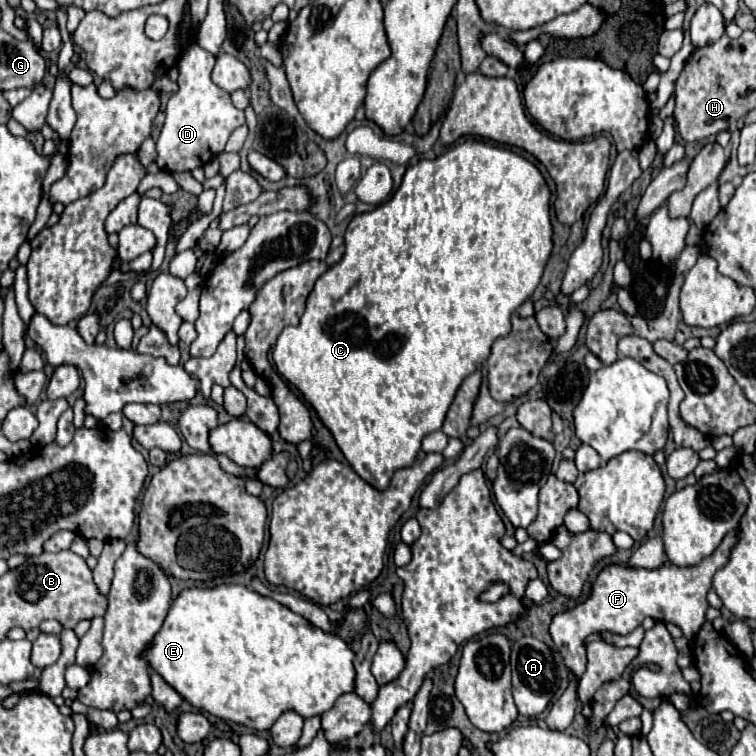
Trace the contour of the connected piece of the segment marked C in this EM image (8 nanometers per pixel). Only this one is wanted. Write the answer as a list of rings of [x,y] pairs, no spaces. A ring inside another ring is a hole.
[[[465,140],[433,160],[419,160],[415,166],[407,168],[401,186],[389,200],[385,200],[371,212],[357,214],[349,222],[347,232],[345,232],[343,260],[337,262],[335,266],[331,266],[317,280],[317,284],[307,300],[307,310],[301,316],[299,326],[285,328],[281,332],[281,336],[277,338],[277,344],[273,348],[273,362],[275,362],[277,372],[287,382],[291,382],[293,386],[297,386],[303,392],[303,396],[317,410],[323,424],[331,430],[331,434],[333,434],[337,446],[341,448],[341,452],[345,454],[347,462],[375,490],[385,490],[389,486],[395,470],[407,468],[415,462],[417,452],[421,450],[421,440],[427,434],[441,428],[447,408],[449,408],[449,402],[453,402],[453,394],[457,392],[457,386],[463,382],[465,376],[473,374],[473,370],[477,370],[487,360],[487,356],[491,354],[491,344],[497,338],[507,336],[511,332],[511,314],[527,298],[531,298],[531,294],[539,286],[543,268],[545,268],[547,258],[553,250],[553,240],[551,240],[553,226],[551,226],[551,218],[549,218],[549,202],[551,202],[551,190],[549,190],[543,174],[539,172],[539,168],[507,148],[491,146],[491,144],[477,142],[477,140]],[[343,296],[347,296],[347,300],[341,306]],[[369,308],[371,310],[375,308],[381,314],[379,320],[371,322],[371,328],[365,326]]]

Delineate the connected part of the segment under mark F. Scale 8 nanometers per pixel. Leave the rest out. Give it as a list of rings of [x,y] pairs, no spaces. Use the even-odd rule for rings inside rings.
[[[739,530],[729,532],[721,546],[705,558],[701,564],[691,566],[691,568],[681,568],[673,564],[665,564],[657,570],[645,570],[645,568],[629,568],[629,566],[619,566],[611,564],[607,566],[595,580],[589,598],[563,612],[557,614],[551,622],[551,638],[559,650],[559,654],[565,660],[565,666],[575,674],[581,676],[585,672],[585,644],[583,640],[593,634],[593,632],[603,632],[611,630],[617,634],[629,634],[637,626],[641,626],[643,618],[651,616],[659,622],[671,622],[681,628],[683,636],[687,640],[693,640],[699,632],[699,628],[705,622],[705,610],[709,608],[707,604],[707,592],[711,588],[713,574],[721,570],[731,556],[731,550],[735,548],[739,540]]]

